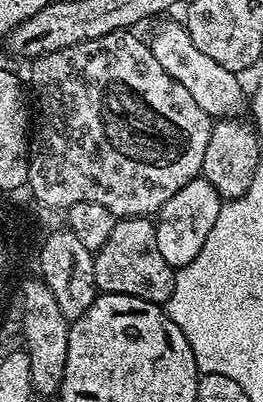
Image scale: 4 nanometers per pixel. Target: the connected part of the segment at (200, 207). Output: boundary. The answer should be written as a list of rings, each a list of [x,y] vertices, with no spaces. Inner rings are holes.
[[[203,177],[191,179],[155,216],[158,250],[162,258],[174,269],[185,267],[198,253],[202,253],[202,245],[206,245],[206,237],[210,237],[210,229],[214,229],[214,221],[218,221],[221,205],[220,194]]]

